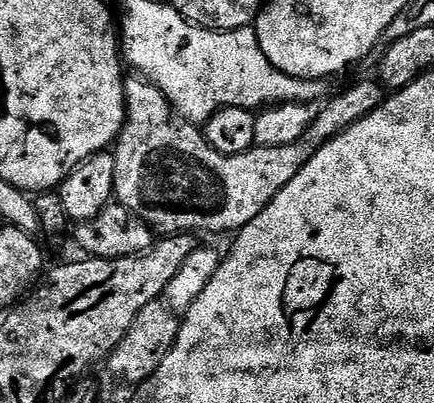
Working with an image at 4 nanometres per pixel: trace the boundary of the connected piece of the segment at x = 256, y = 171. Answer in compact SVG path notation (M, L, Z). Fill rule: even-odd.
M129 77L125 80L125 97L127 100L127 116L125 119L125 128L121 131L121 138L115 144L115 154L117 157L117 189L115 192L115 199L120 206L128 209L130 216L144 220L153 228L154 232L160 233L162 236L168 237L170 235L191 235L194 237L200 236L200 231L206 231L209 235L221 235L224 231L236 233L245 227L251 221L255 221L255 217L259 217L259 213L263 213L263 209L267 209L267 205L271 205L271 201L281 192L287 184L304 165L325 143L330 143L337 135L342 135L347 128L355 125L363 117L367 117L376 107L381 106L385 102L387 95L383 90L380 82L365 79L362 83L357 83L354 87L349 88L347 91L341 91L333 100L330 98L324 104L325 108L321 112L312 116L312 123L306 130L301 139L295 141L293 144L283 145L282 147L262 147L254 145L247 153L239 153L238 155L224 155L219 153L212 147L208 141L205 140L205 132L198 124L188 123L173 106L167 101L167 97L155 86L144 77Z

